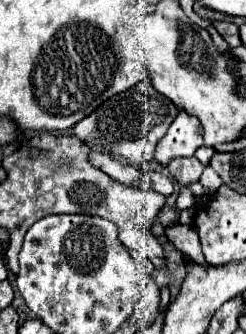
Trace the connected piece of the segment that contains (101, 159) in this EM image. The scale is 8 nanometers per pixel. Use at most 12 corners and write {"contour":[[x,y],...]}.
{"contour":[[93,151],[89,161],[111,179],[137,187],[139,167]]}

